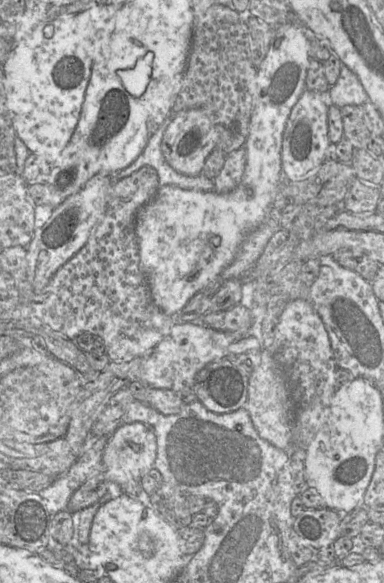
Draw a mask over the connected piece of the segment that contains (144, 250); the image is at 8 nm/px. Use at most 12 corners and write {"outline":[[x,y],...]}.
{"outline":[[273,35],[227,193],[162,186],[137,212],[140,265],[175,316],[233,261],[288,182],[283,132],[308,37]]}

